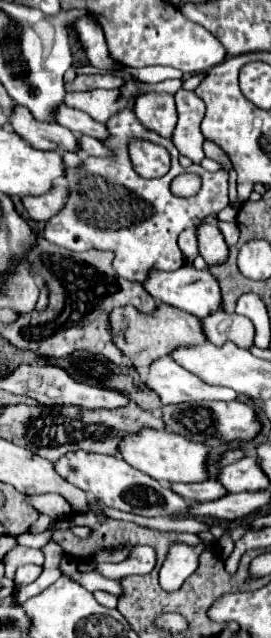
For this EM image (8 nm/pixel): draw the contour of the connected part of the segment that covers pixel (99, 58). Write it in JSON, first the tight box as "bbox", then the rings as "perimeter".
{"bbox":[75,16,115,70],"perimeter":[[[85,16],[85,18],[77,20],[75,26],[79,28],[79,36],[83,40],[83,50],[87,54],[89,64],[99,68],[99,70],[115,68],[115,60],[111,60],[111,56],[109,56],[103,30],[93,20],[93,16]]]}

